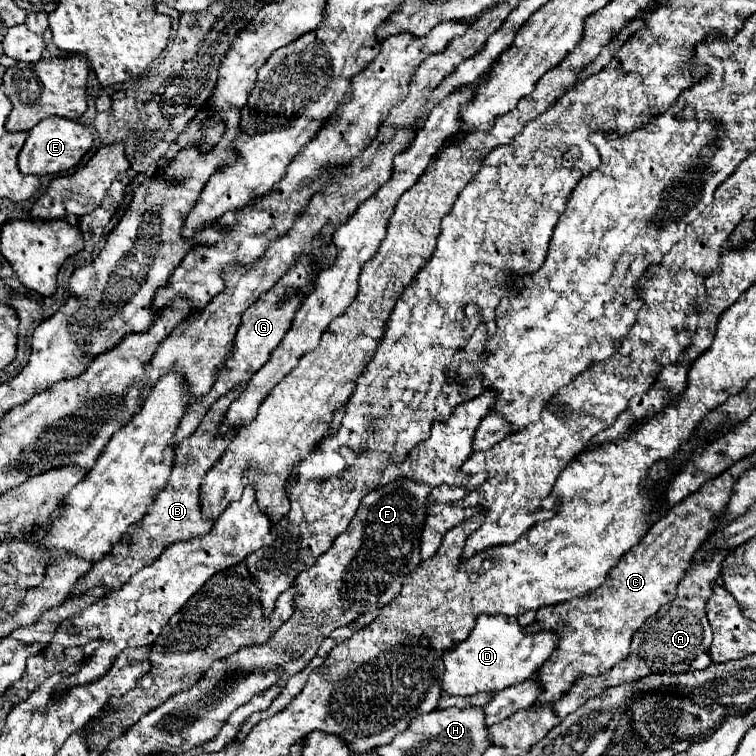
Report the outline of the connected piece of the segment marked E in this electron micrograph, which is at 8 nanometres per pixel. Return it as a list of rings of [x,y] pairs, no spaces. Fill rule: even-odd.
[[[53,116],[53,118],[45,118],[41,120],[33,130],[29,130],[29,136],[25,140],[25,146],[19,152],[19,170],[23,174],[59,174],[65,170],[71,170],[75,164],[79,164],[79,160],[85,156],[85,152],[91,148],[93,144],[93,136],[91,132],[81,126],[79,122],[61,118],[61,116]]]

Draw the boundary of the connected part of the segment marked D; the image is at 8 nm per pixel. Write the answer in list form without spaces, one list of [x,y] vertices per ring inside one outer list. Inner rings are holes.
[[[481,614],[469,638],[457,644],[451,652],[443,654],[445,674],[441,678],[441,688],[451,696],[471,696],[475,692],[503,690],[517,682],[523,682],[541,668],[541,664],[551,656],[553,648],[559,644],[559,636],[549,630],[527,634],[515,618],[509,616],[489,616]]]

